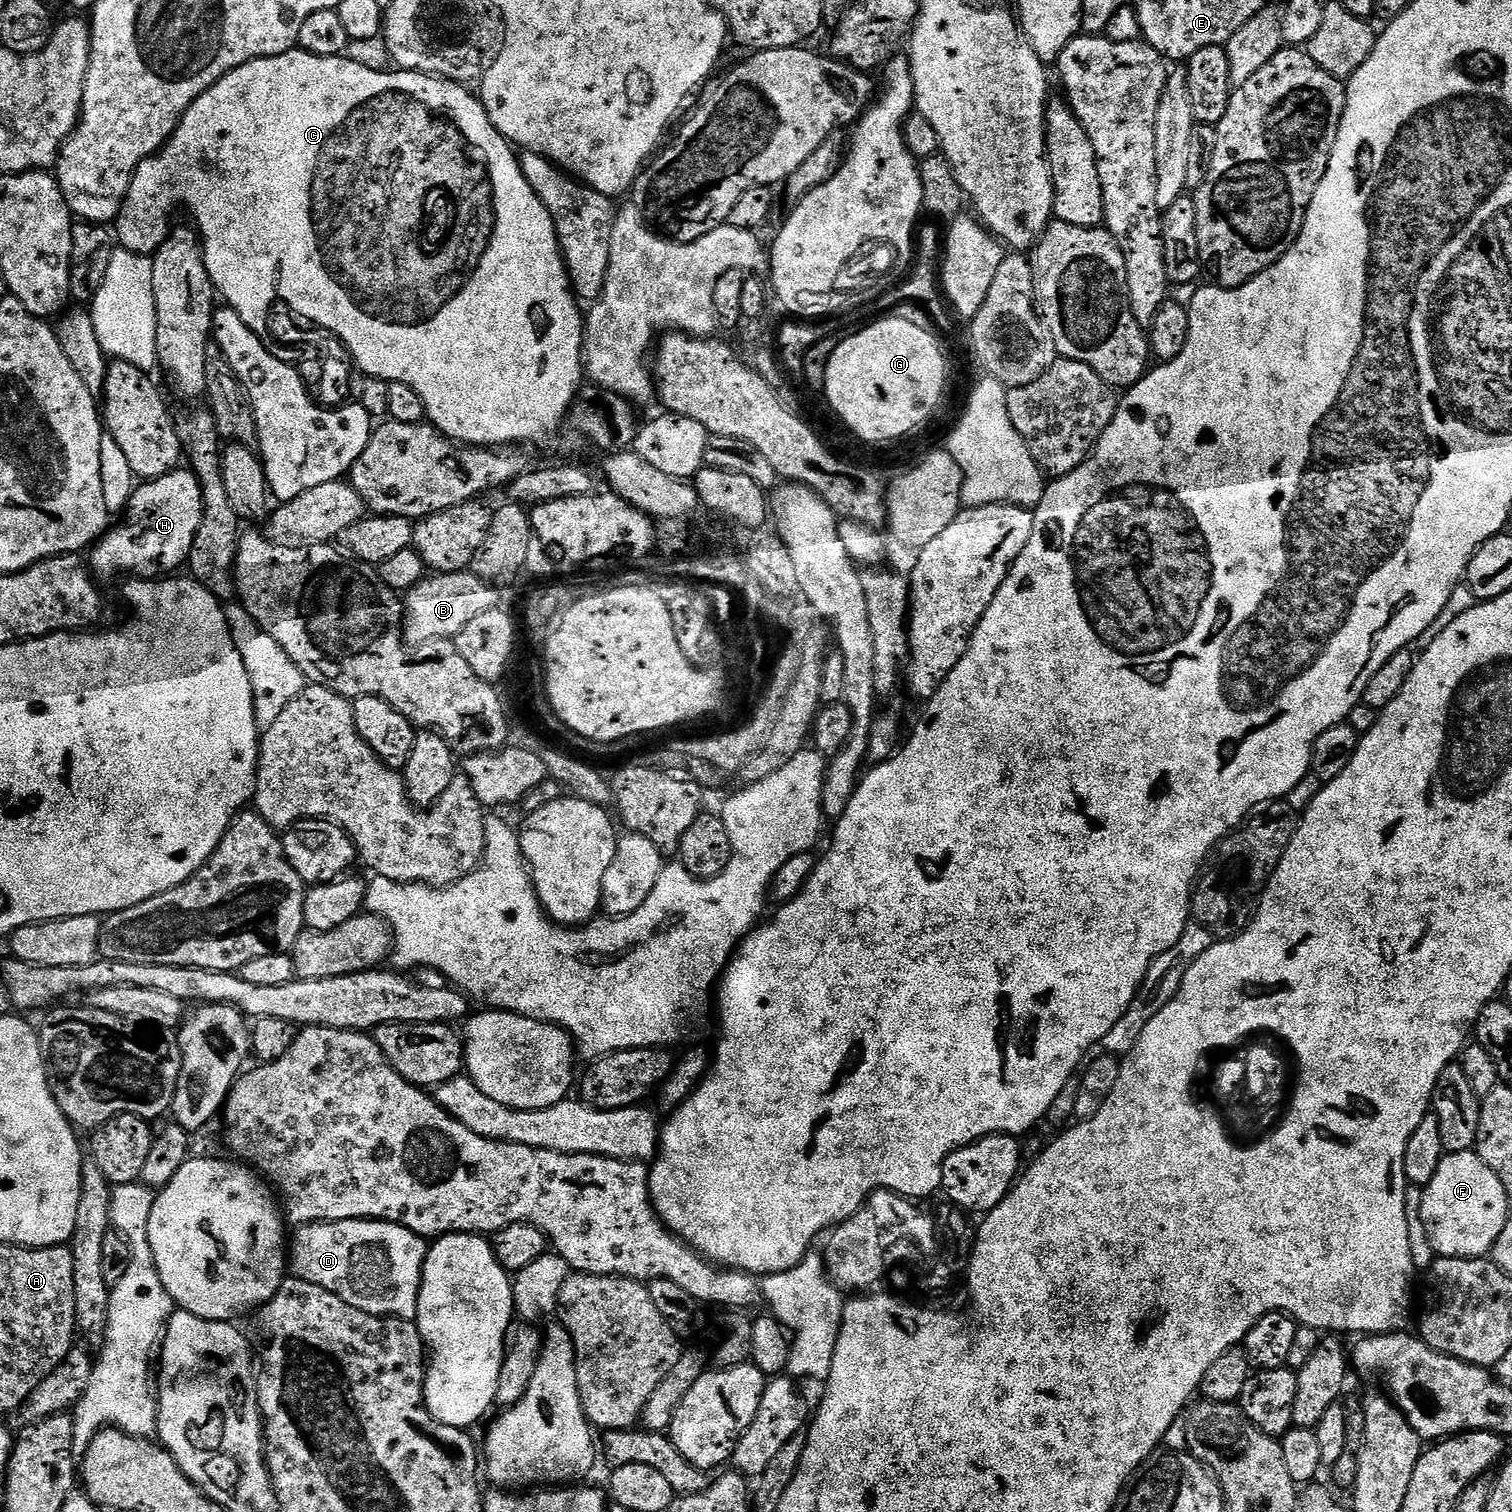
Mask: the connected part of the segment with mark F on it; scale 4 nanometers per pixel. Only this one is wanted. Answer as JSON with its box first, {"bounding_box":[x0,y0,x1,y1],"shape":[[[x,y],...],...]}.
{"bounding_box":[1422,1150,1510,1259],"shape":[[[1475,1150],[1447,1153],[1434,1178],[1422,1191],[1422,1223],[1426,1226],[1426,1238],[1430,1238],[1430,1246],[1437,1257],[1474,1259],[1487,1257],[1491,1253],[1510,1214],[1510,1194],[1502,1182],[1498,1182],[1498,1174],[1494,1174],[1494,1170],[1482,1162]]]}

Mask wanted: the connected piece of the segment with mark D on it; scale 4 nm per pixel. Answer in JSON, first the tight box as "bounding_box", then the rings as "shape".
{"bounding_box":[290,1220,429,1321],"shape":[[[327,1220],[297,1227],[295,1232],[296,1237],[290,1240],[290,1272],[295,1279],[322,1286],[366,1314],[415,1321],[424,1259],[429,1250],[425,1237],[385,1220]]]}

